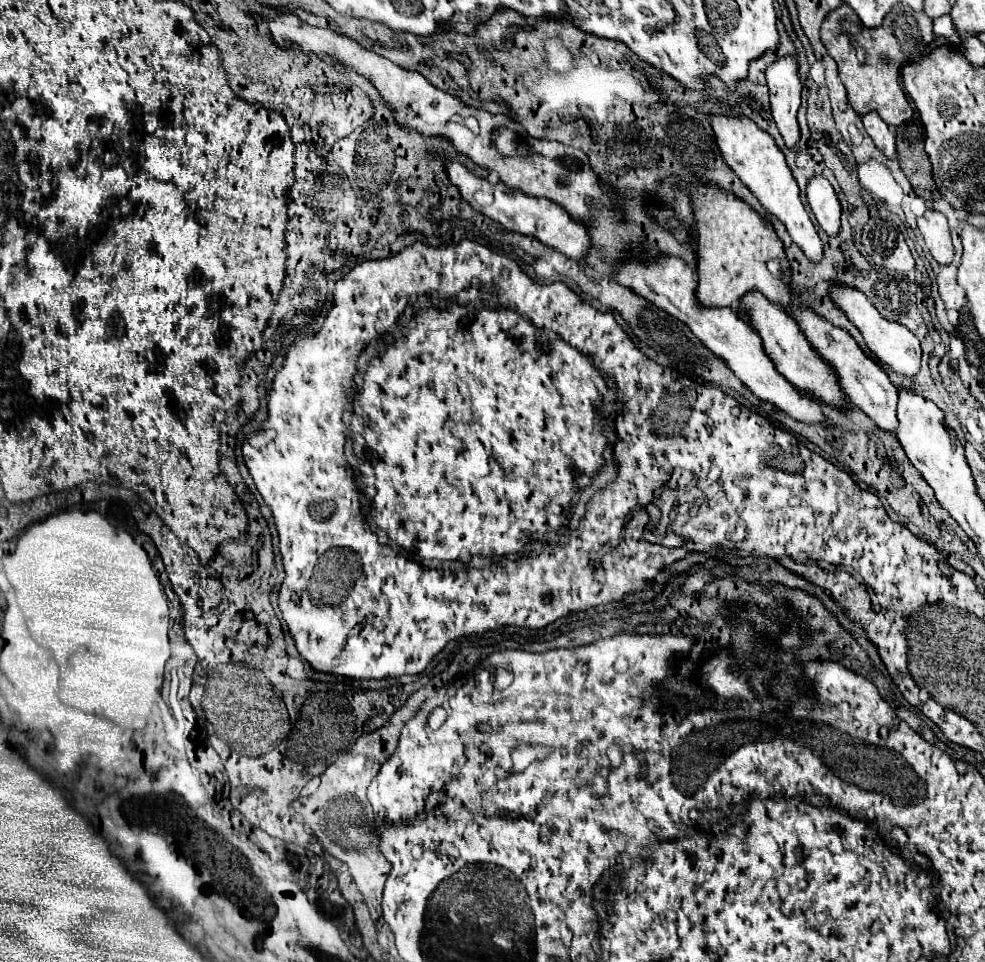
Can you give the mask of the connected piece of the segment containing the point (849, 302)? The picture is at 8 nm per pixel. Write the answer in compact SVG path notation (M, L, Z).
M831 283L829 285L829 297L845 313L845 317L861 331L861 335L863 335L869 351L879 361L883 361L885 365L893 367L895 371L899 371L899 373L903 373L907 377L913 377L919 371L919 367L921 367L921 347L919 347L919 339L913 333L909 333L907 327L883 319L881 313L873 307L873 303L859 289L849 287L845 283Z

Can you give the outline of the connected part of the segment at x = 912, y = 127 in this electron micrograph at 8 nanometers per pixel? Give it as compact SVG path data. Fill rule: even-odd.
M909 121L897 127L897 155L901 169L907 175L913 191L921 199L931 201L939 199L939 191L931 177L931 163L923 149L925 145L923 141L925 141L925 131L921 123Z

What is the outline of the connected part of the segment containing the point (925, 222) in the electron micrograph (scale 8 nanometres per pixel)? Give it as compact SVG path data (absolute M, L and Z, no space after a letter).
M927 209L925 215L917 219L917 223L931 257L939 265L949 265L953 261L953 243L945 215L935 209Z

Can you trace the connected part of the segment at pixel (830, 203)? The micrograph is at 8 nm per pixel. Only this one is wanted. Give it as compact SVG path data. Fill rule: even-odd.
M813 177L807 183L807 203L815 213L817 223L827 235L837 235L841 229L841 205L825 177Z

